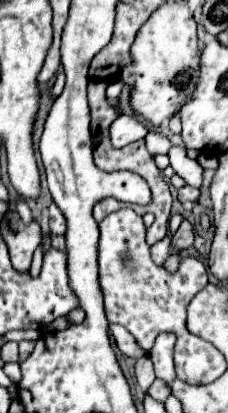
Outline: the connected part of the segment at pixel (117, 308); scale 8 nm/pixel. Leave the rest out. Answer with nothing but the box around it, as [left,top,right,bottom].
[98,208,208,352]

